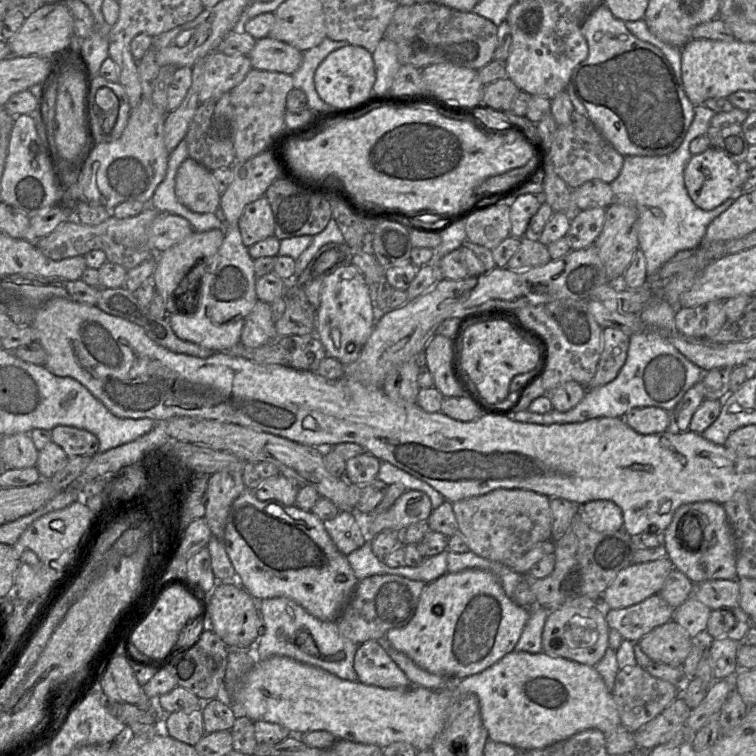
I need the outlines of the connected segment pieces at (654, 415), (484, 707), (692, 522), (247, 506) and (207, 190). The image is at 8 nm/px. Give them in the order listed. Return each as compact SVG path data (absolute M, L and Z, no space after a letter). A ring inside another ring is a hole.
M659 407L633 408L622 419L639 434L657 434L667 430L669 411Z
M513 650L482 672L456 680L455 687L457 692L477 696L488 739L520 749L541 749L590 728L599 729L606 736L621 725L612 693L595 667L551 657L543 651L529 653Z
M712 501L688 503L674 513L669 526L663 532L664 546L674 568L685 574L691 582L699 584L707 580L735 580L735 538L721 504Z
M246 488L232 503L223 542L250 595L292 599L323 621L337 621L359 581L315 514L276 500L260 501L254 490Z
M190 157L177 170L175 194L182 205L196 213L216 213L220 206L221 194L215 187L212 171Z

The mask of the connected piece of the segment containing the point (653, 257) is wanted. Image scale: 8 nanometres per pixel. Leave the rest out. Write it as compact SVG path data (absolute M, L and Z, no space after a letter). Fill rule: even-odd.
M704 105L695 106L693 121L681 145L672 153L662 156L623 156L624 162L617 178L610 183L614 194L614 203L634 206L638 211L637 235L639 249L646 258L647 277L656 273L667 261L678 252L698 247L709 224L726 211L744 193L737 190L729 199L713 210L705 211L698 208L688 195L684 184L684 169L691 158L689 145L698 136L706 135L712 117L716 114Z

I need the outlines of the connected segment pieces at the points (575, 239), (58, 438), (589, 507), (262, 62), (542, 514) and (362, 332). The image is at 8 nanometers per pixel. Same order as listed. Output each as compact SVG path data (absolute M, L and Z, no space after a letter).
M590 208L570 216L570 228L565 239L571 250L581 250L594 244L605 223L605 209Z
M59 425L51 430L51 434L52 441L60 446L68 457L94 456L98 453L99 440L89 431Z
M594 500L581 506L589 526L597 532L614 532L623 529L622 511L610 500Z
M267 37L256 40L248 57L253 69L292 75L302 64L303 52Z
M499 488L454 502L452 508L458 522L458 533L469 551L508 567L535 545L551 540L550 498L533 491Z
M355 265L340 267L325 279L316 314L315 334L328 356L343 365L356 361L377 320L378 312L373 307L369 285Z

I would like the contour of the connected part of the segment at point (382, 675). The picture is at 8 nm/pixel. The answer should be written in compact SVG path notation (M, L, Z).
M368 640L358 646L353 666L358 681L366 685L387 689L411 685L405 673L376 640Z

